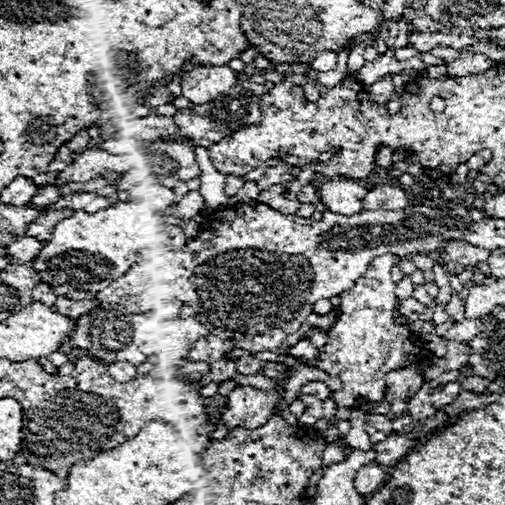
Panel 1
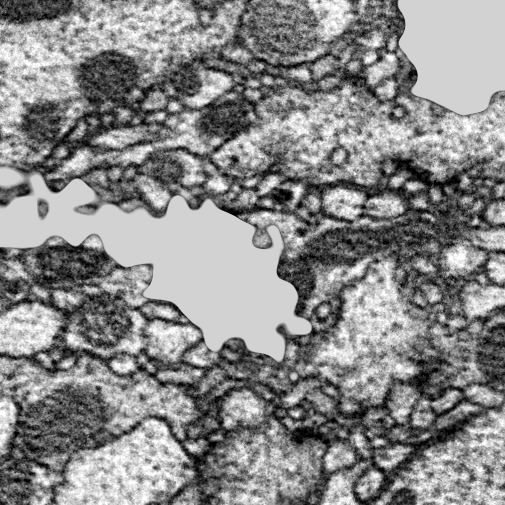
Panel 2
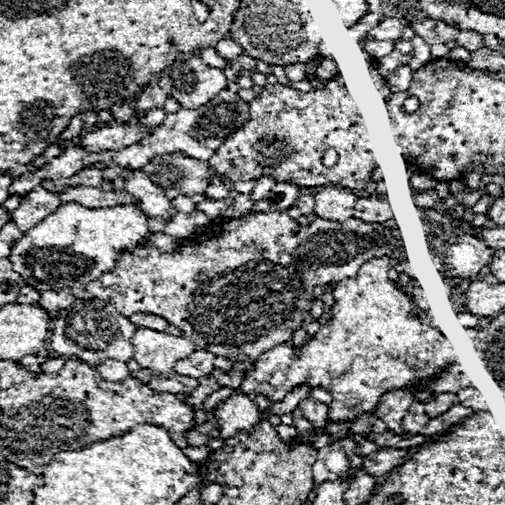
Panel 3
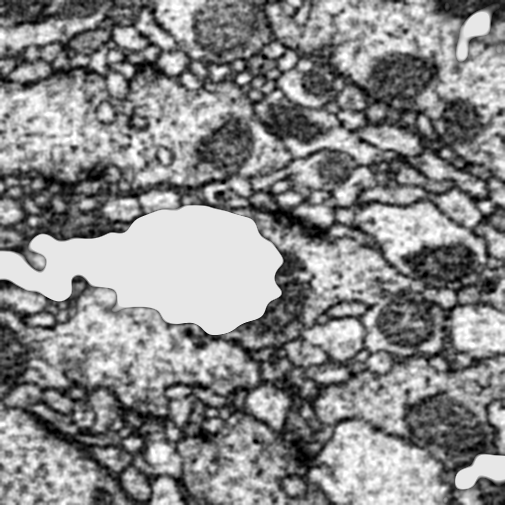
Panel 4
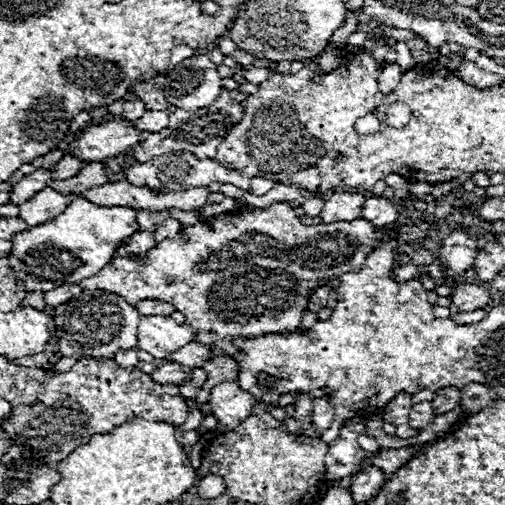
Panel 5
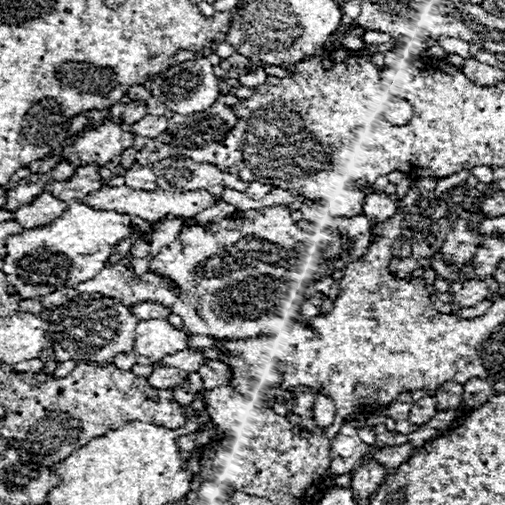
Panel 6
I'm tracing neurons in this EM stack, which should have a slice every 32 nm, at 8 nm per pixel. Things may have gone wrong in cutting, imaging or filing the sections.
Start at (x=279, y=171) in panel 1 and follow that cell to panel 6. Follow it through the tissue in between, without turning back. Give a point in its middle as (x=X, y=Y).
(x=257, y=191)

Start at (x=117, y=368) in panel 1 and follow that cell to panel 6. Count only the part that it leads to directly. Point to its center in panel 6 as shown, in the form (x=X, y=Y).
(x=126, y=363)

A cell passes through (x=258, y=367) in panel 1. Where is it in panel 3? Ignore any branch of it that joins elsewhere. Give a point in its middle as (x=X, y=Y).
(x=233, y=381)

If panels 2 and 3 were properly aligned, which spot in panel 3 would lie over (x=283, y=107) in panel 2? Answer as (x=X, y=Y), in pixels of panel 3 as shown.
(x=277, y=107)

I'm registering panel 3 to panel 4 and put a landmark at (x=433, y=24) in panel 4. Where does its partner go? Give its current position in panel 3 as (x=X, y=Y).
(x=70, y=21)

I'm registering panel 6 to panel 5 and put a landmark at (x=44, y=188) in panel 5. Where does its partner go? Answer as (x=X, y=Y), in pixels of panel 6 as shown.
(x=42, y=193)

